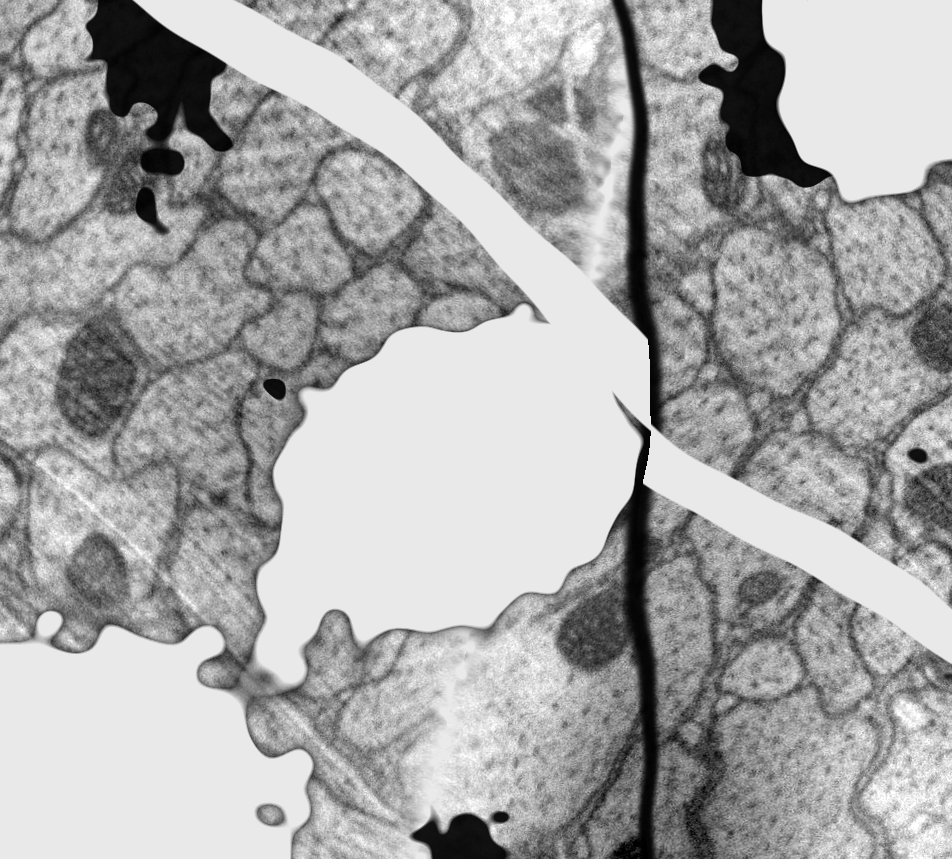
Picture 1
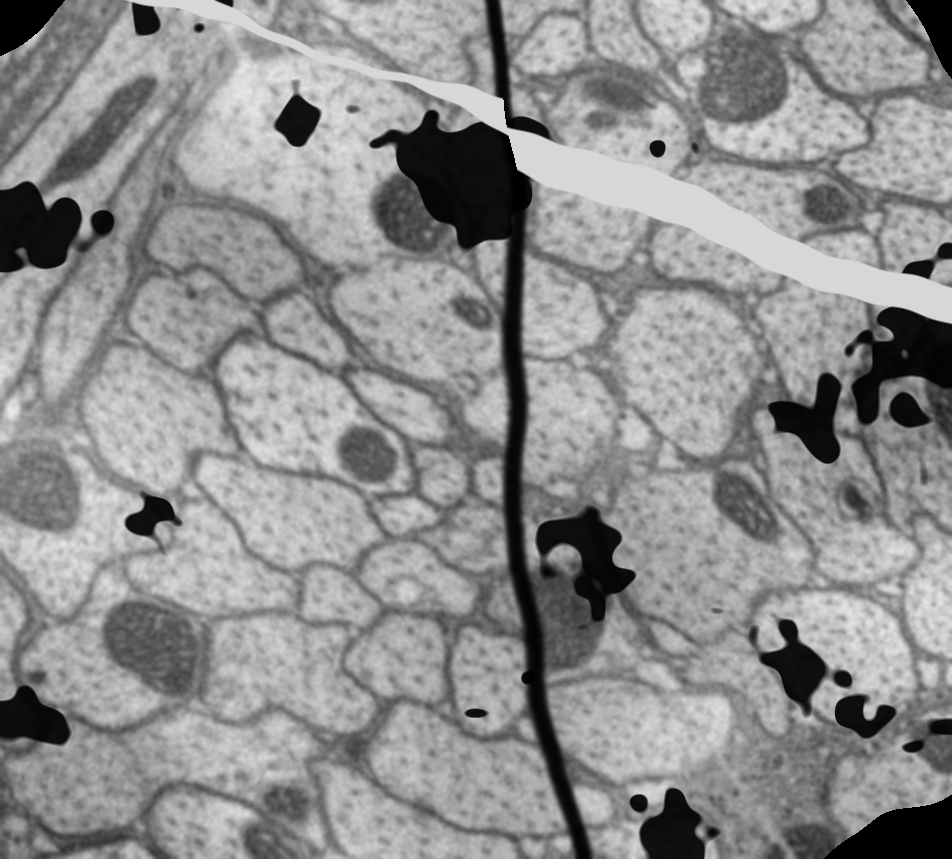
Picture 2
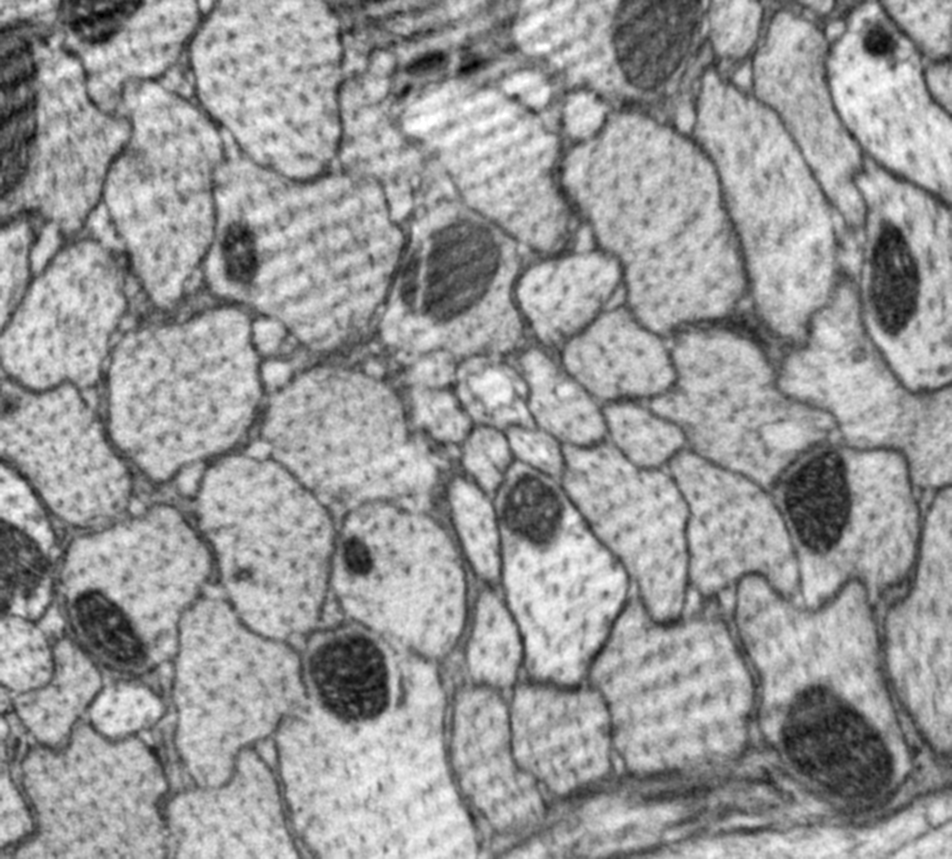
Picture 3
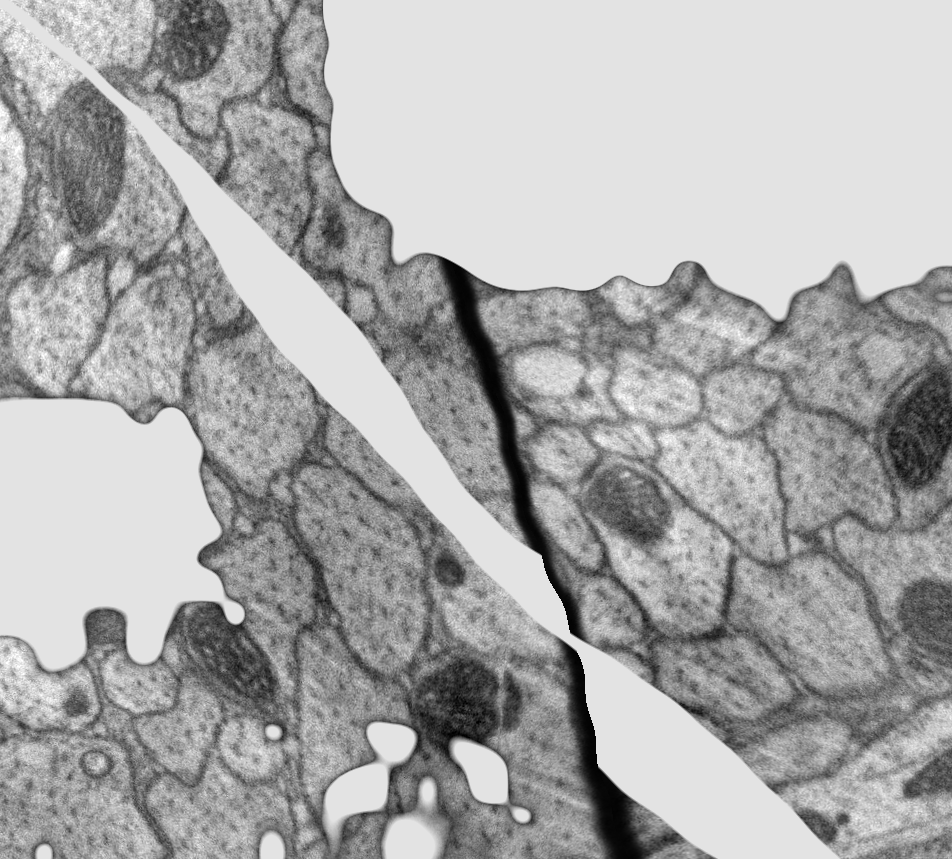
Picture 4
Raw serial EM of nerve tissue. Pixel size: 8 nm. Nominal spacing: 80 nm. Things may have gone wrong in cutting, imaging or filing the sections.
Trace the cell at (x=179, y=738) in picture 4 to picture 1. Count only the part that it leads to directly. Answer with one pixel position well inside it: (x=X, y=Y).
(x=823, y=638)

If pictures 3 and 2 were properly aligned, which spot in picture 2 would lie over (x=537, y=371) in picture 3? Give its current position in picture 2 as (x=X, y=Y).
(x=443, y=588)

